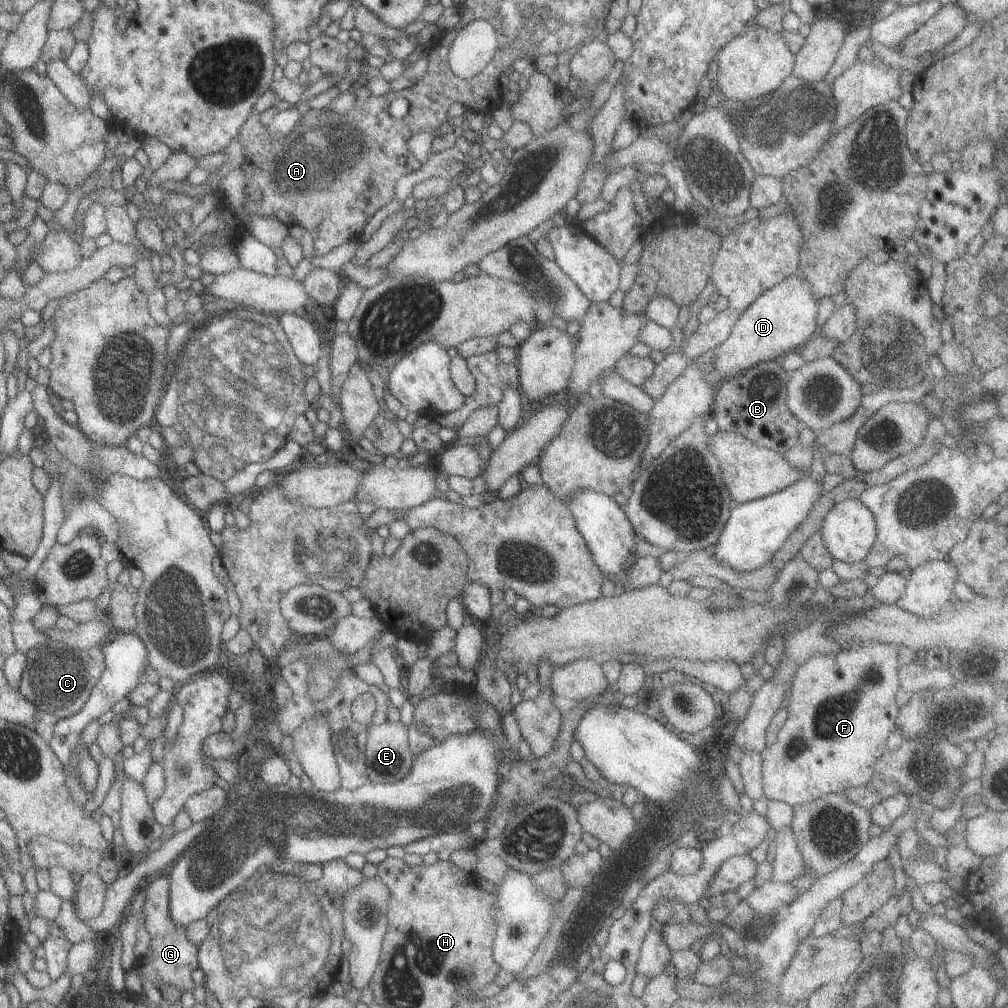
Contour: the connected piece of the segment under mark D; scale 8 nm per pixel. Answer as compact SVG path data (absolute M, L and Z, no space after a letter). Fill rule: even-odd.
M789 275L780 283L761 293L738 316L730 333L713 352L713 372L721 380L729 379L758 362L778 361L787 353L801 348L807 339L817 333L815 322L818 302L811 296L807 281Z

